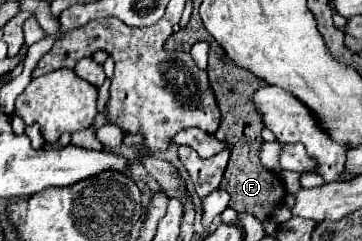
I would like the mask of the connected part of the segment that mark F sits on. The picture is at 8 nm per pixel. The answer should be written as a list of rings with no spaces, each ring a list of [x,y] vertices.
[[[190,24],[186,28],[182,28],[180,32],[172,34],[166,44],[164,50],[184,50],[190,52],[192,44],[196,40],[206,40],[210,44],[210,52],[208,52],[208,80],[210,86],[214,90],[218,108],[222,112],[222,124],[216,132],[216,138],[222,142],[230,144],[230,162],[228,168],[224,172],[224,178],[220,182],[220,190],[226,190],[230,194],[230,208],[234,208],[236,212],[246,212],[252,214],[256,220],[264,220],[268,216],[272,216],[274,204],[282,204],[286,188],[282,184],[282,178],[268,168],[264,168],[260,164],[260,146],[262,146],[262,118],[260,114],[254,110],[250,96],[254,94],[254,90],[260,88],[260,84],[264,86],[266,82],[262,82],[260,78],[256,78],[254,74],[250,74],[248,70],[242,70],[238,66],[234,66],[226,56],[224,50],[216,44],[216,40],[202,28],[202,24]]]

